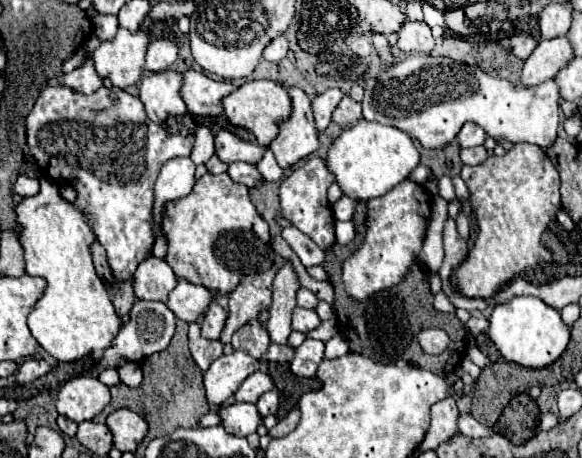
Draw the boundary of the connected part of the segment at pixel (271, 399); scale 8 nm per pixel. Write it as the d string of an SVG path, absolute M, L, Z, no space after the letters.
M271 389L265 395L261 395L261 399L257 401L257 407L259 407L261 417L277 413L277 409L279 409L279 393L277 393L277 389Z

